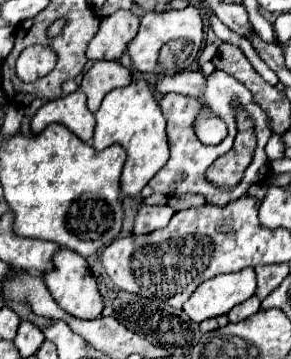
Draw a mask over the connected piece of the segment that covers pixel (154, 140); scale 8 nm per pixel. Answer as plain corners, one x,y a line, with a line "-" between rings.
132,81
124,89
114,89
104,97
100,111
96,113
96,131
92,145
94,149
102,151
114,143
122,145
128,155
120,177
122,199
136,197
168,161
166,121
154,97
154,89
146,81

